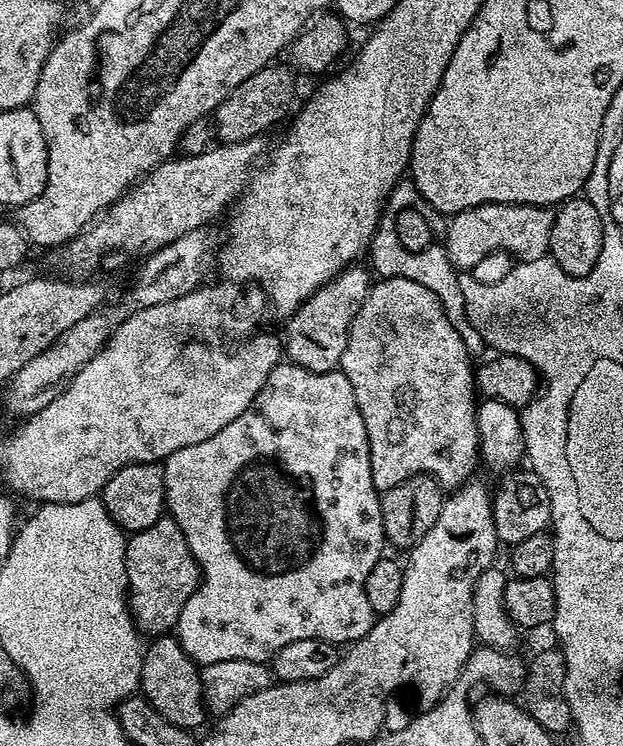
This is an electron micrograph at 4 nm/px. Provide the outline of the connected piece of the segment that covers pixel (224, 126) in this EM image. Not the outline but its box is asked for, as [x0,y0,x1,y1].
[214,66,296,144]

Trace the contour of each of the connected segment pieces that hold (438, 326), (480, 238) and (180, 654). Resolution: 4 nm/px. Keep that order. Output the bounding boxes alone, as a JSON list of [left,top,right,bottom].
[[339,277,481,494],[444,203,555,270],[139,635,206,730]]

